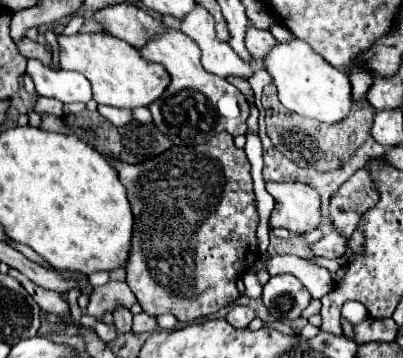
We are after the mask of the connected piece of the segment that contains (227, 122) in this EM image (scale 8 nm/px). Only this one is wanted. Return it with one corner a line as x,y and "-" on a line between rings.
166,28
152,36
142,48
138,48
142,58
162,64
170,74
170,84
164,94
154,100
148,110
152,112
156,128
178,146
194,146
210,140
218,132
228,132
232,136
246,132
248,102
244,94
232,86
226,78
210,74
200,64
200,50
184,32
176,28

